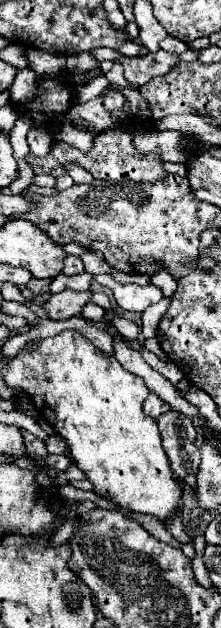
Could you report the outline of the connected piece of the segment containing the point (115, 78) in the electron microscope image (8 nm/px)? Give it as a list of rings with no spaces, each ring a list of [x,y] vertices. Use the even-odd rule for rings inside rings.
[[[112,66],[112,70],[106,74],[106,78],[108,78],[108,82],[110,84],[118,84],[118,86],[128,86],[128,88],[136,88],[136,86],[132,86],[130,82],[126,82],[124,80],[124,76],[122,76],[122,68],[118,68],[118,66]]]

